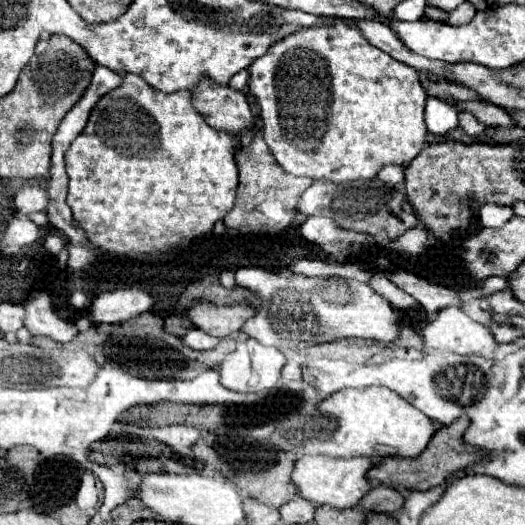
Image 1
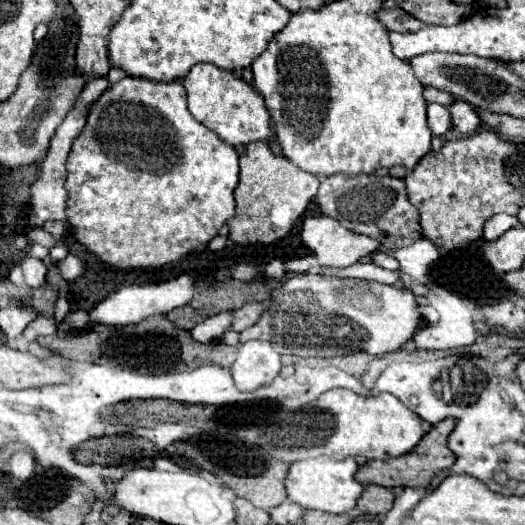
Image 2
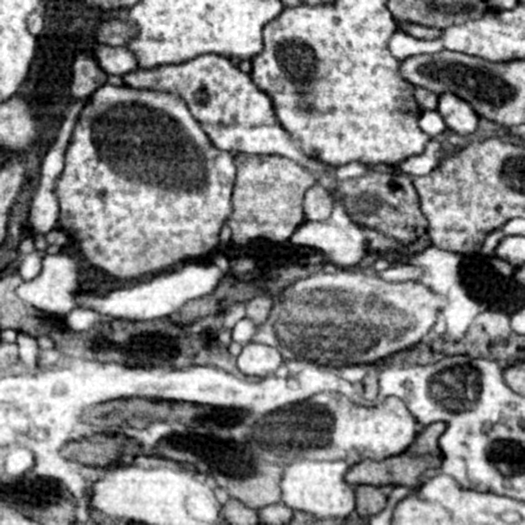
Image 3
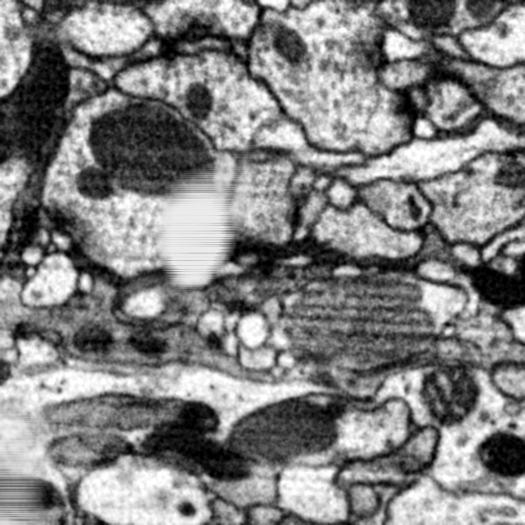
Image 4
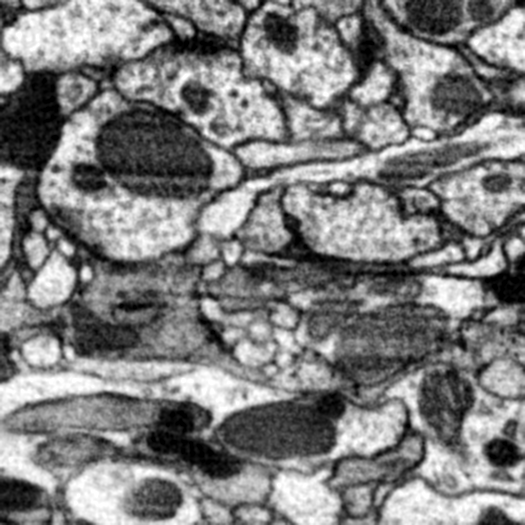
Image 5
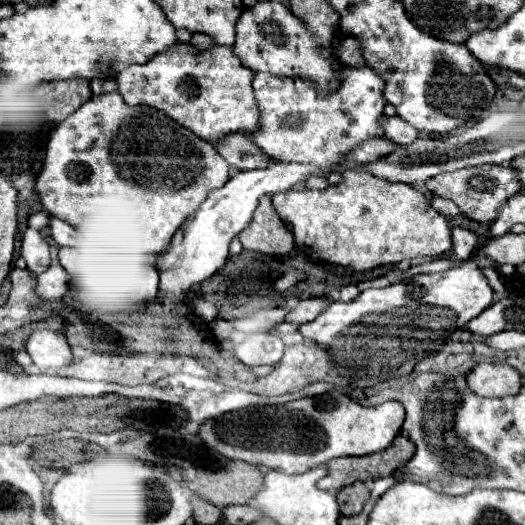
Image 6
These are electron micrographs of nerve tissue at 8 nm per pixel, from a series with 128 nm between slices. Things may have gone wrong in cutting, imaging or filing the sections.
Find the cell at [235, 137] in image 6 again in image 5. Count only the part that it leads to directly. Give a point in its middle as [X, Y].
[259, 156]

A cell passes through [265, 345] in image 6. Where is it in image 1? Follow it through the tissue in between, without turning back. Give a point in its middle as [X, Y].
[253, 368]

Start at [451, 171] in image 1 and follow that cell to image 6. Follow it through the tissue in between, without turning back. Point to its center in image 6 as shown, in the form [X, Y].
[478, 191]

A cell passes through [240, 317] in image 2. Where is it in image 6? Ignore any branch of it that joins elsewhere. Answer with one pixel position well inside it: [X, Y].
[308, 311]

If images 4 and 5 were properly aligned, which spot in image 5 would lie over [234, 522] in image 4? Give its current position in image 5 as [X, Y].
[234, 522]

